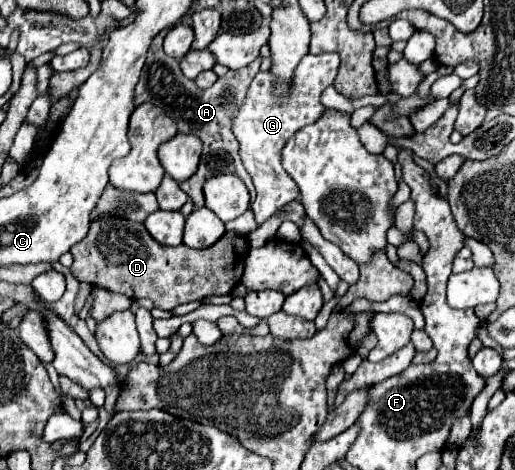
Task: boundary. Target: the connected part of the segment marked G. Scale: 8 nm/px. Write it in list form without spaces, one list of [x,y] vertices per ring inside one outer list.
[[[325,53],[325,55],[305,55],[297,67],[295,81],[293,81],[293,95],[287,99],[277,99],[271,93],[273,77],[271,73],[257,73],[253,79],[253,85],[249,87],[245,105],[241,107],[239,115],[233,119],[233,133],[237,141],[241,143],[241,159],[245,163],[245,169],[249,171],[253,185],[257,189],[257,199],[253,201],[251,209],[257,217],[257,223],[265,223],[279,207],[287,205],[289,201],[295,201],[299,197],[299,187],[293,181],[289,173],[285,173],[281,163],[281,151],[285,143],[305,125],[317,121],[325,107],[319,101],[319,95],[325,87],[329,87],[337,75],[339,69],[339,57],[337,53]]]

